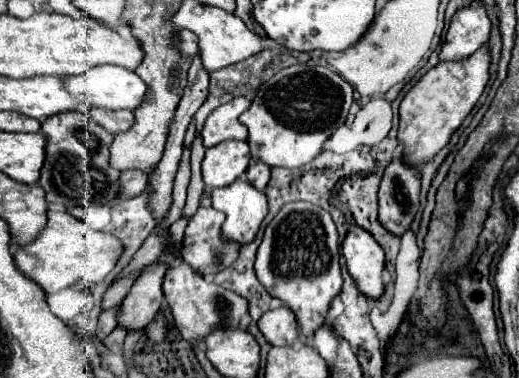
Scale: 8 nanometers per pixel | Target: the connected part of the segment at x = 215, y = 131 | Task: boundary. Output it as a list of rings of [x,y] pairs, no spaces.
[[[233,98],[231,102],[219,106],[213,114],[207,116],[205,126],[201,130],[205,148],[211,148],[223,140],[245,140],[247,128],[239,124],[239,114],[249,108],[247,98]]]

